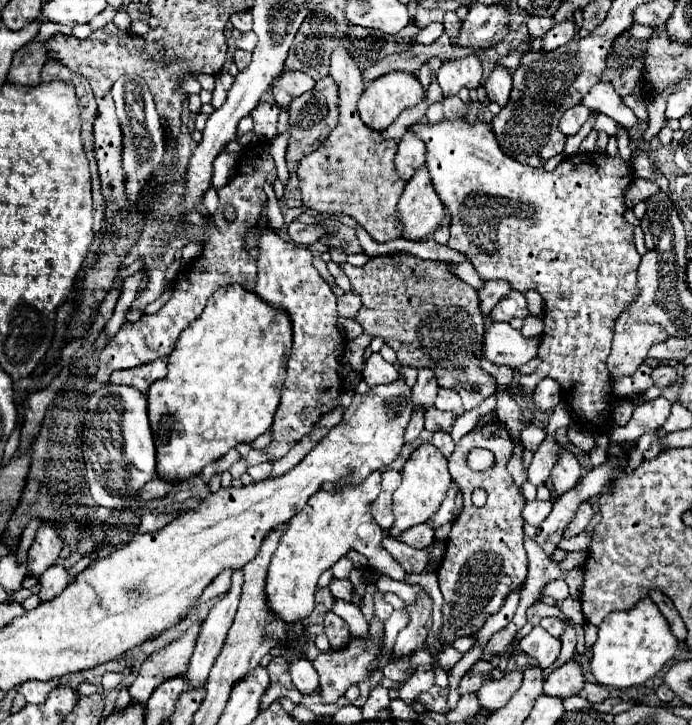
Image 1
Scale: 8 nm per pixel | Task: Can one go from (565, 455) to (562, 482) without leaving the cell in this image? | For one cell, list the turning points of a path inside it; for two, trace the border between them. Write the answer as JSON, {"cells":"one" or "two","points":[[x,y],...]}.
{"cells":"one","points":[[569,475]]}

